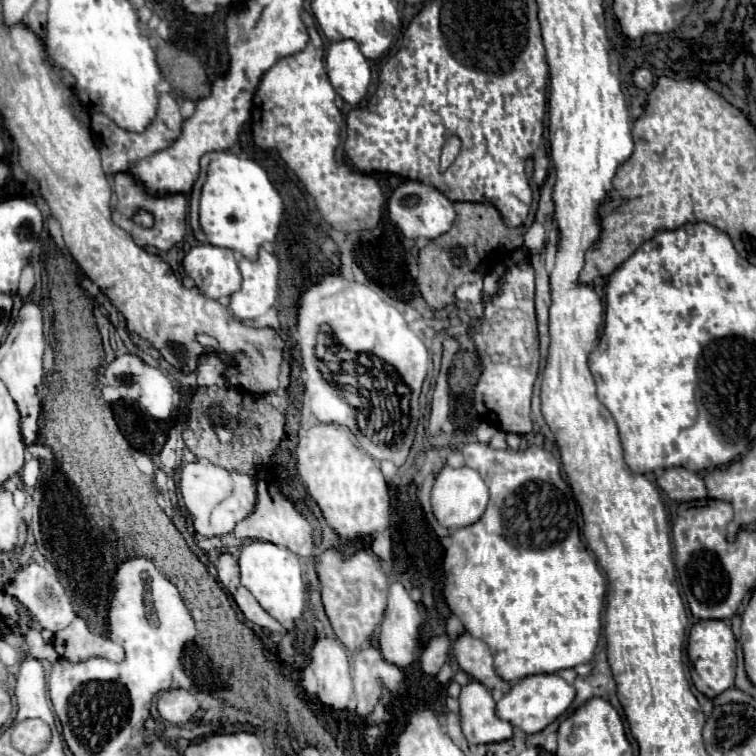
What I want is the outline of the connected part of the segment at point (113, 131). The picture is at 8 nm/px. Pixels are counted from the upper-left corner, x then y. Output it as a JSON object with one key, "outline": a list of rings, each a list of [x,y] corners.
{"outline":[[[159,93],[159,105],[157,105],[157,117],[151,121],[149,129],[145,129],[145,133],[129,133],[121,127],[117,127],[109,117],[105,117],[103,113],[93,113],[91,115],[91,131],[95,137],[95,145],[101,153],[103,159],[103,169],[107,175],[115,175],[121,171],[127,171],[135,161],[145,159],[165,147],[169,147],[181,133],[181,113],[179,113],[179,105],[175,101],[175,97],[171,93]]]}

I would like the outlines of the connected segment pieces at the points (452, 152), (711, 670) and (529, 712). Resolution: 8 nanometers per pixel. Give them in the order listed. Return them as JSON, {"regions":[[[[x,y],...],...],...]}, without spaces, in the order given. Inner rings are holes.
{"regions":[[[[451,137],[445,147],[443,147],[443,155],[441,155],[441,171],[445,171],[457,157],[459,153],[459,147],[461,147],[461,141],[457,137]]],[[[697,621],[689,633],[687,655],[689,659],[697,659],[693,663],[691,677],[695,687],[703,695],[715,697],[733,685],[737,663],[735,663],[735,637],[733,637],[729,621]]],[[[529,675],[525,679],[519,679],[509,693],[505,693],[501,697],[501,701],[497,701],[495,713],[499,719],[509,721],[511,725],[523,729],[525,733],[537,733],[543,727],[547,727],[551,721],[555,721],[573,701],[575,697],[575,689],[561,679],[559,675]]]]}

